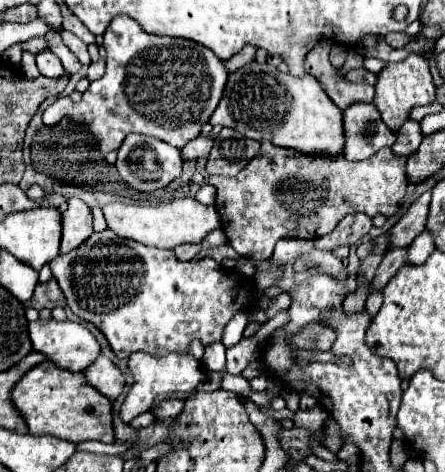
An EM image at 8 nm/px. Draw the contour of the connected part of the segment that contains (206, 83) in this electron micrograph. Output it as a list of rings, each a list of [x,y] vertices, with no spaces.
[[[115,16],[105,32],[107,50],[107,72],[103,78],[93,80],[89,88],[83,92],[81,102],[73,102],[67,98],[57,98],[51,106],[43,112],[43,122],[47,126],[55,126],[63,116],[69,116],[75,122],[85,124],[85,128],[97,138],[99,150],[103,154],[111,150],[119,150],[125,136],[131,132],[145,134],[159,138],[175,148],[183,148],[189,140],[197,138],[201,132],[201,126],[211,118],[215,112],[225,82],[227,82],[227,68],[223,60],[219,60],[211,50],[205,46],[185,40],[185,38],[171,38],[171,36],[153,36],[147,34],[133,18],[129,16]]]

